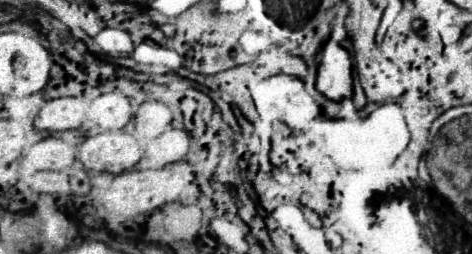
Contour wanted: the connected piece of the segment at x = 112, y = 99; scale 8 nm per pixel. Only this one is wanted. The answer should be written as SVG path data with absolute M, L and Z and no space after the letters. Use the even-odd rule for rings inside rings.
M110 92L92 102L90 116L102 130L122 130L132 116L132 104L124 94Z

